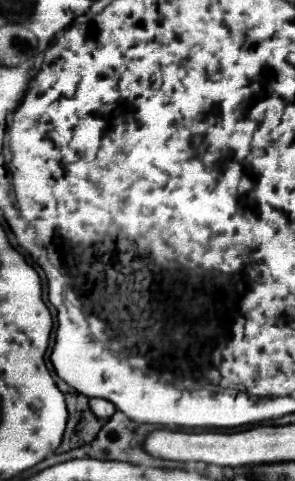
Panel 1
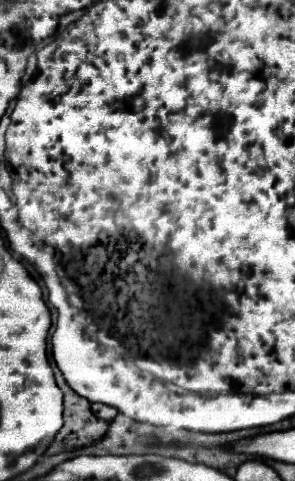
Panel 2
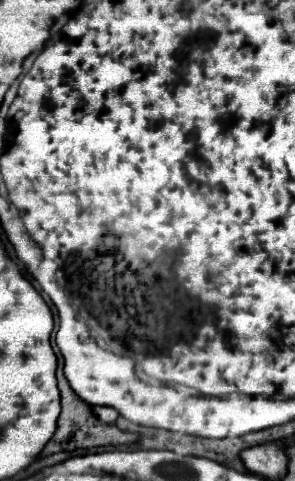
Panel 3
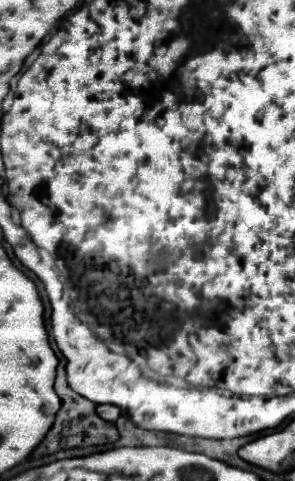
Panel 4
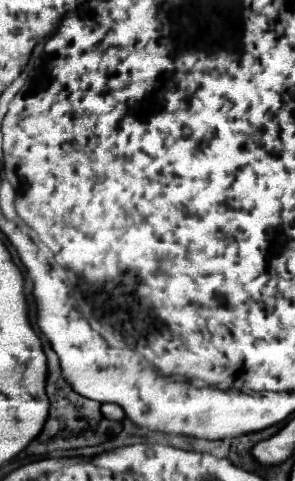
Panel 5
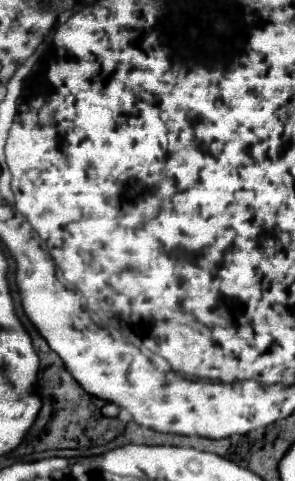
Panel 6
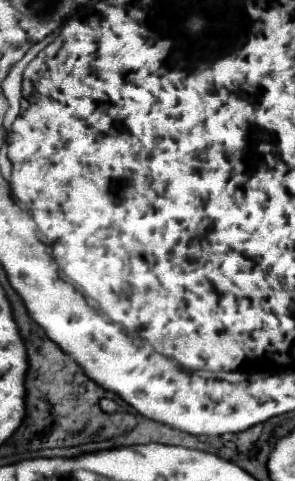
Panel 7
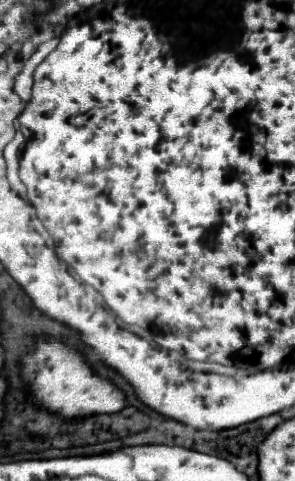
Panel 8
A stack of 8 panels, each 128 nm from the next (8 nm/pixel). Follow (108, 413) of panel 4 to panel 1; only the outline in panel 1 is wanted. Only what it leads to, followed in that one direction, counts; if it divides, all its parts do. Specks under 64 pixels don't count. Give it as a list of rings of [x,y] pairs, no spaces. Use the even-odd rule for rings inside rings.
[[[90,398],[90,408],[92,408],[92,412],[94,412],[98,418],[102,418],[102,420],[108,420],[108,418],[116,412],[114,404],[108,402],[108,400],[102,400],[102,398]]]

